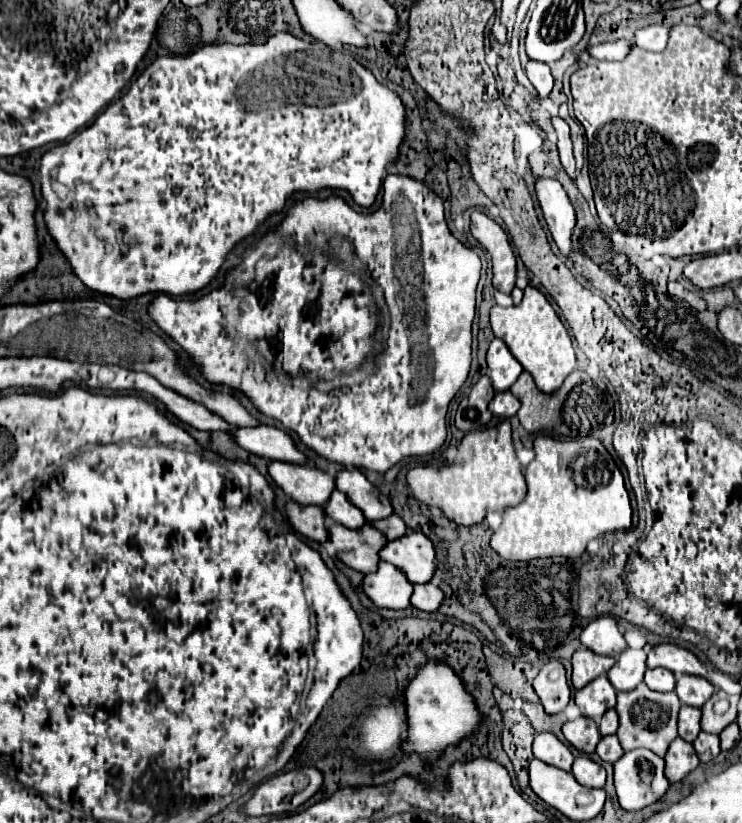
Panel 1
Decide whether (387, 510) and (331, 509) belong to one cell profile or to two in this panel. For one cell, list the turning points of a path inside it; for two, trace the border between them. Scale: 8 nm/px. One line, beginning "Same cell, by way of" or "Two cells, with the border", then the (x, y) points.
Two cells, with the border (336, 489), (346, 494), (346, 496), (349, 496), (349, 499), (352, 501), (352, 504), (360, 508), (360, 510), (362, 510), (368, 522)

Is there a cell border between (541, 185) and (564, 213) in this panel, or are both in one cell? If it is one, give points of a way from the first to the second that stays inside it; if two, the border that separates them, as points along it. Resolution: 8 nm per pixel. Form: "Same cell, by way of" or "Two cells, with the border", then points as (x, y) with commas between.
Same cell, by way of (550, 200)

